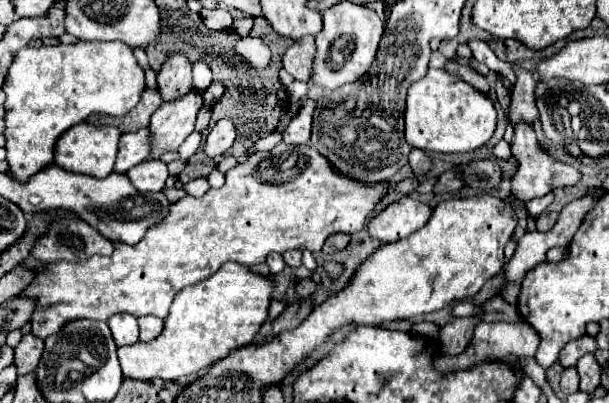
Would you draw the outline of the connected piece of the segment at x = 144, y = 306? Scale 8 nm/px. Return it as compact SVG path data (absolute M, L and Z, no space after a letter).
M279 143L267 153L255 153L247 161L235 165L225 175L225 185L221 189L209 189L203 197L185 195L171 205L171 211L163 221L149 227L141 243L129 247L123 243L113 243L113 253L109 257L93 255L79 263L45 263L41 269L33 269L33 281L19 293L19 297L35 299L35 311L31 315L31 333L39 339L55 335L61 327L75 319L95 319L107 321L115 313L131 313L135 317L155 315L165 319L169 315L171 301L175 293L185 287L199 283L213 275L225 261L235 261L245 267L265 263L265 257L275 251L283 253L289 249L301 251L321 251L325 239L333 233L357 233L365 227L367 217L373 213L377 201L387 193L387 185L377 183L373 187L361 187L353 179L341 179L329 169L329 161L313 151L309 145L287 147Z

